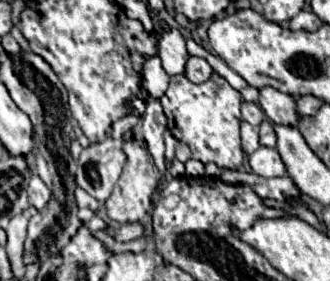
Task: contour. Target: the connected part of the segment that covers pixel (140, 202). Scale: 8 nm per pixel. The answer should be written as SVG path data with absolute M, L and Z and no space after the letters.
M134 138L124 140L122 150L126 154L126 164L122 168L120 180L114 186L114 192L106 200L106 212L108 212L110 220L114 220L118 224L128 224L128 222L140 222L146 214L152 212L152 194L160 184L160 172L154 164L152 154Z

